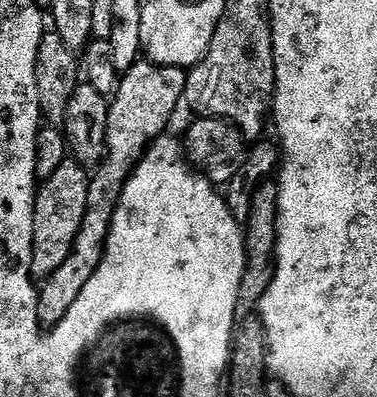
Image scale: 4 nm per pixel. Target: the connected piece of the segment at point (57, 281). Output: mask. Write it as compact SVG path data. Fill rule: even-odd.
M149 60L135 62L132 69L121 75L118 88L109 99L106 156L102 159L101 166L97 167L88 188L88 208L84 212L84 224L80 224L80 232L76 232L76 240L72 244L72 252L68 252L68 260L64 260L64 264L56 268L53 276L41 283L38 292L38 321L43 327L49 328L66 318L68 308L76 304L88 280L92 280L96 268L100 268L100 260L106 250L110 225L122 190L134 174L147 147L167 133L166 125L173 120L178 102L180 106L184 98L186 76L187 71L183 67L157 66Z

